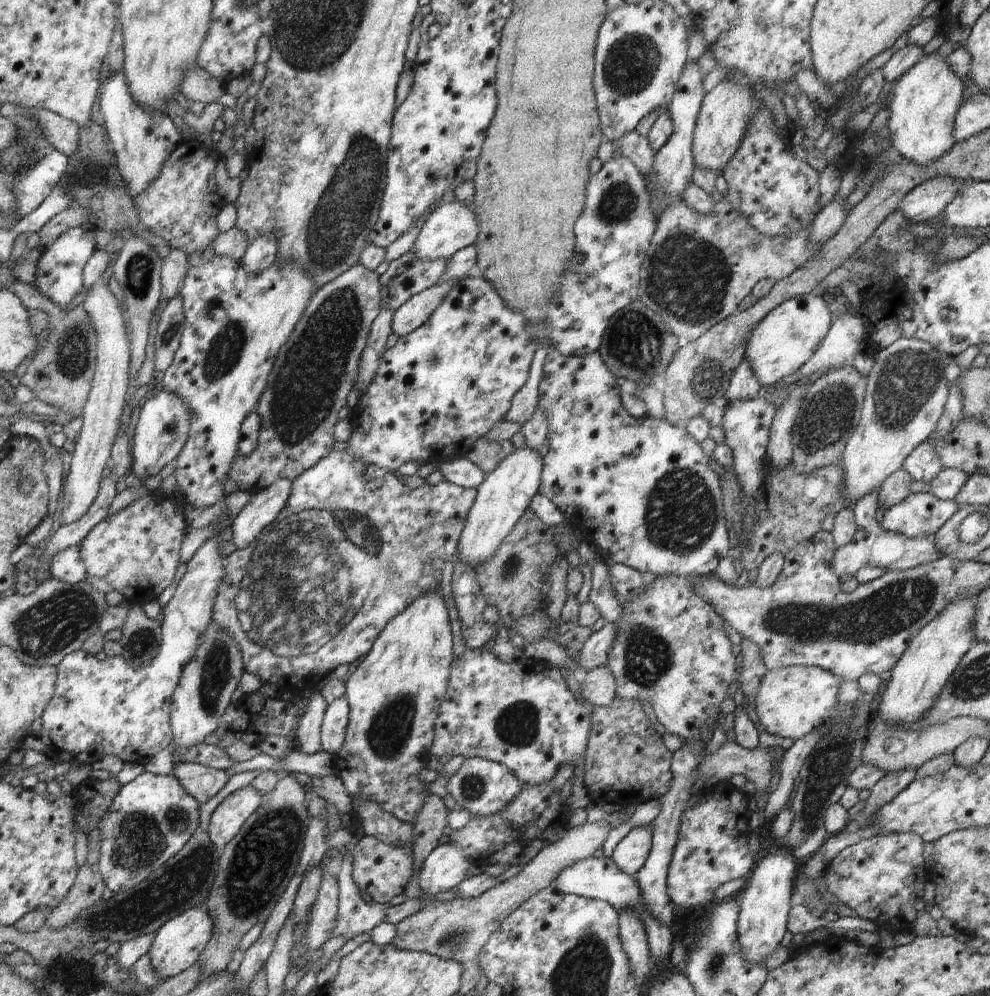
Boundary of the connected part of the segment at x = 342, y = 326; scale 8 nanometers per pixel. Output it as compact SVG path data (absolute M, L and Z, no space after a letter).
M357 263L332 282L318 288L309 302L286 344L280 348L268 374L268 385L256 404L255 412L260 418L258 444L248 456L236 452L236 458L228 470L228 479L246 491L266 489L282 478L292 481L337 447L333 433L339 422L338 415L340 409L346 407L347 396L355 387L360 358L369 340L371 325L381 312L379 275L368 272L362 264Z

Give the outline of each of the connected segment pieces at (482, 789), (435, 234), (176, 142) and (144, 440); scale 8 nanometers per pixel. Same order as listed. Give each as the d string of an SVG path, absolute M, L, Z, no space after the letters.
M471 757L464 760L458 772L447 782L447 792L456 801L458 808L469 810L476 816L492 816L502 812L506 804L514 800L520 792L521 782L518 781L504 764L499 764L484 758Z
M457 199L449 201L448 204L442 202L424 222L415 241L413 254L420 260L450 259L456 252L475 244L479 232L478 216L470 204L462 204Z
M122 70L109 75L100 86L98 97L104 120L102 126L112 144L119 175L126 182L125 186L128 186L127 193L130 197L138 196L154 178L158 178L160 166L184 140L165 112L144 108L132 98L132 90Z
M163 389L159 394L148 398L141 405L140 418L132 438L132 462L130 474L143 482L150 476L158 475L160 470L176 459L184 444L188 442L188 432L192 424L192 412L176 392Z

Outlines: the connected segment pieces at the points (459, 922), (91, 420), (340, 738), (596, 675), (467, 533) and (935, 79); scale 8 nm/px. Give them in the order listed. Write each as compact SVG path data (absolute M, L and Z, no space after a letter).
M610 818L601 822L587 822L578 827L570 827L562 840L552 842L538 852L521 872L517 870L508 874L498 886L486 890L481 896L456 897L452 902L437 902L433 899L413 916L394 925L396 935L393 938L392 946L408 952L416 951L435 955L442 960L456 960L467 967L470 962L479 960L480 950L484 948L492 932L500 928L500 924L511 916L516 908L520 908L534 894L541 892L544 888L549 888L552 882L560 876L562 870L572 866L578 860L592 857L594 852L603 846L612 829Z
M102 280L88 291L83 306L88 312L90 324L96 330L97 364L91 390L83 409L82 432L77 438L70 472L66 476L64 487L61 488L62 498L59 498L59 507L62 509L62 525L82 518L99 494L99 485L103 480L102 473L111 457L112 446L121 426L120 418L124 407L127 406L124 396L130 380L130 348L123 307Z
M345 697L327 704L320 732L322 751L331 753L333 756L342 748L349 714L350 708Z
M600 666L587 672L582 684L582 697L592 707L606 708L612 704L615 694L615 680L606 668Z
M523 446L515 449L498 464L494 472L485 476L484 482L476 489L474 505L468 512L466 524L458 540L458 556L464 564L476 568L476 564L484 564L484 560L494 556L496 548L500 547L502 540L524 515L540 486L544 468L543 455L543 451Z
M939 54L923 55L897 82L893 83L894 99L889 104L889 140L898 154L916 165L926 166L938 160L955 144L952 138L954 120L963 100L963 80Z

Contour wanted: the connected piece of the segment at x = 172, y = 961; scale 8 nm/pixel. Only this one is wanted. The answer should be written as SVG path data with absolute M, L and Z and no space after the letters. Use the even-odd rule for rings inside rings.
M204 904L188 908L186 912L166 922L156 933L148 954L158 976L168 979L177 976L180 972L185 972L195 964L212 938L212 926L212 918L204 908Z

